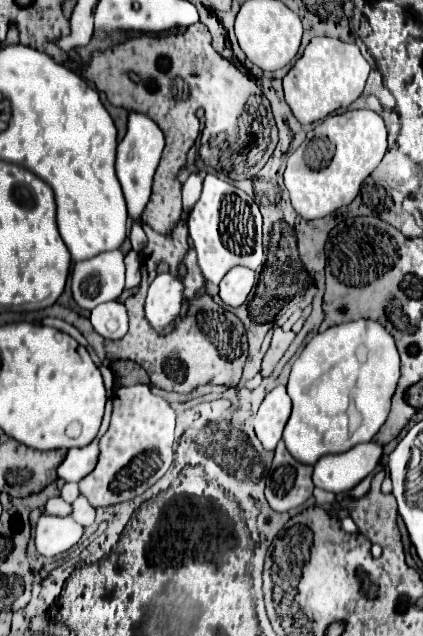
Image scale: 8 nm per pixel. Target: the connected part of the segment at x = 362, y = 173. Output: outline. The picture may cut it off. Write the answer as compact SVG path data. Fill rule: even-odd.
M354 110L346 114L332 114L314 130L308 132L306 142L288 158L284 184L290 192L294 210L304 220L318 220L342 206L348 206L360 192L362 182L382 162L386 154L388 130L384 120L372 110Z

